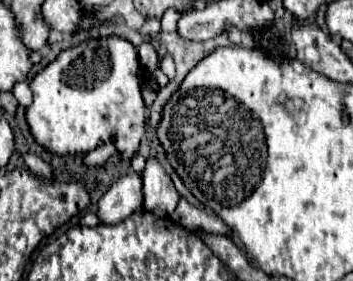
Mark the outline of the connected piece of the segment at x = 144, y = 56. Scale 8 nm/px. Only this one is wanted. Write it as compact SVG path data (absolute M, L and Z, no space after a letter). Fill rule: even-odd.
M143 41L139 45L139 61L141 61L141 67L145 69L147 75L151 75L159 67L159 57L157 57L157 51L151 45L151 41Z

